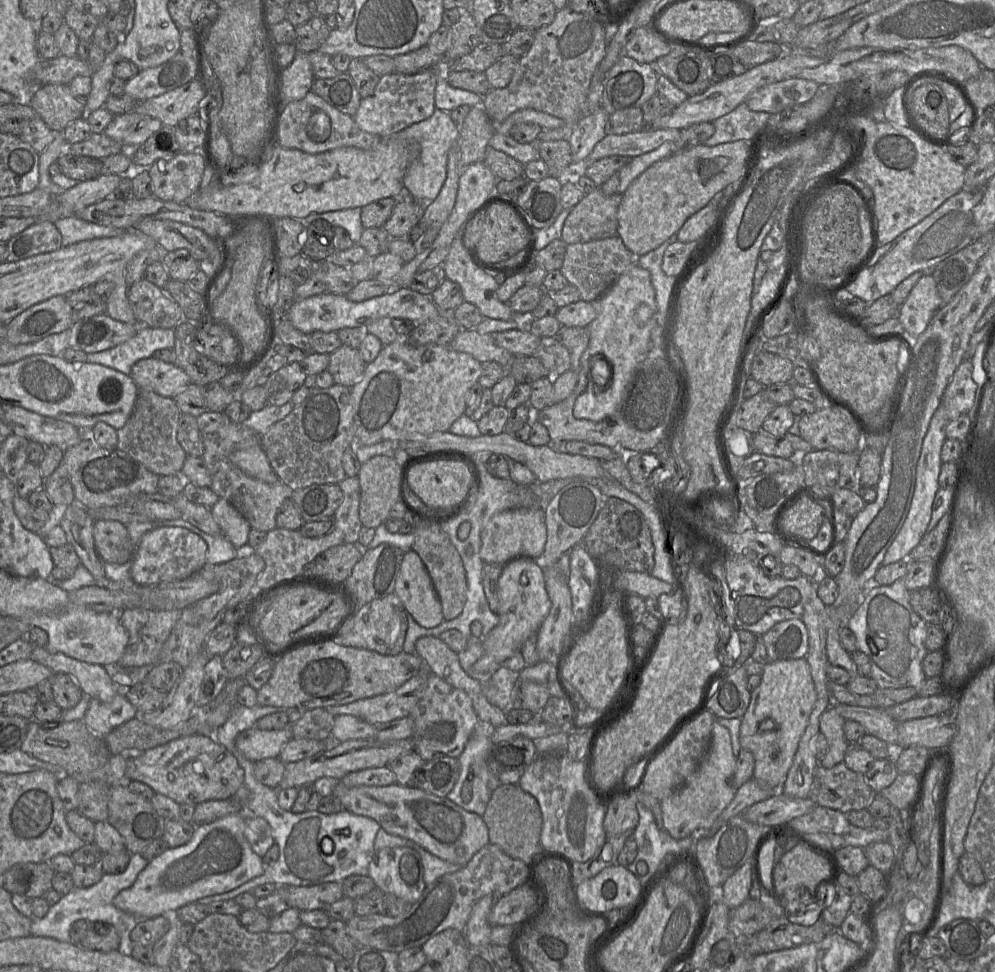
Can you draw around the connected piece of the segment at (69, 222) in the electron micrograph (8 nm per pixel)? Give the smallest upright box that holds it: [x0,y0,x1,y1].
[54,216,127,247]

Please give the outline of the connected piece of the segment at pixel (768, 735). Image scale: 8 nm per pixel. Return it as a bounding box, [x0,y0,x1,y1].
[739,658,817,790]

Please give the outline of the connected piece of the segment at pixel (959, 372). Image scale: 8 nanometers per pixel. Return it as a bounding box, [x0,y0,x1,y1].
[942,359,977,421]

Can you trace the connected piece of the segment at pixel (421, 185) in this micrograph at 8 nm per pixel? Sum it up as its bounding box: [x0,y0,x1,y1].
[389,109,459,204]

